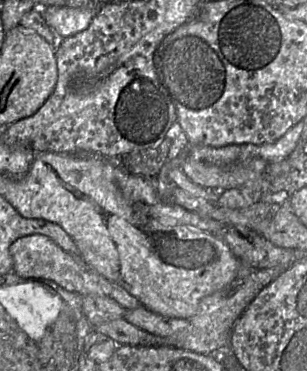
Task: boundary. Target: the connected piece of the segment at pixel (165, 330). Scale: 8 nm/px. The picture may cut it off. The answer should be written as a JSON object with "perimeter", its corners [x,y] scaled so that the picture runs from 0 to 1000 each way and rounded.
{"perimeter":[[[463,822],[410,838],[404,860],[436,879],[518,908],[564,903],[603,887],[616,873],[616,860],[541,857]]]}

